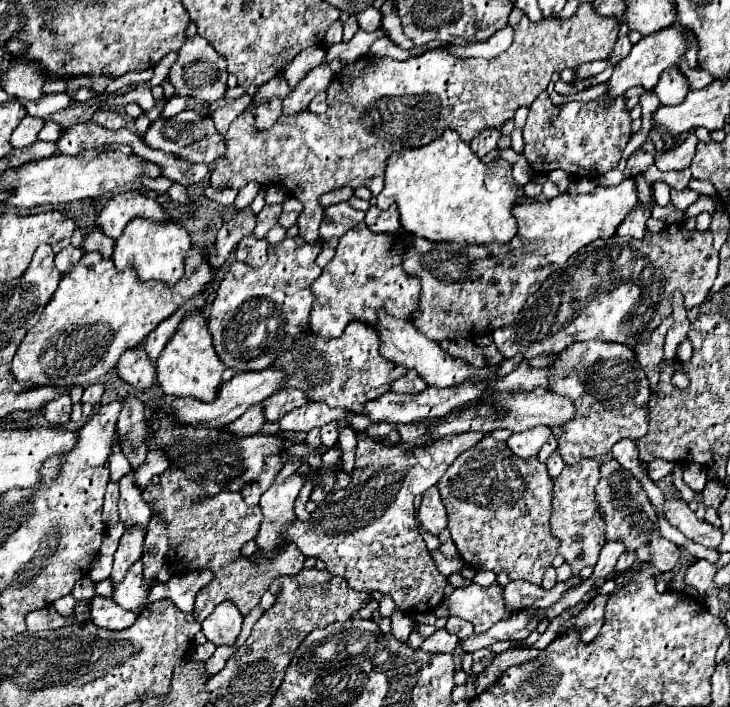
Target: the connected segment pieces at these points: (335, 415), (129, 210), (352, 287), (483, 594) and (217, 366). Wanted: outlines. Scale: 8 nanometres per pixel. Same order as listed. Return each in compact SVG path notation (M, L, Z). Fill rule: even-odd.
M308 401L306 405L290 411L286 417L278 421L280 431L292 431L292 433L308 433L314 427L324 427L328 423L340 423L344 421L350 411L332 409L322 401Z
M124 191L118 193L114 199L106 203L106 207L100 211L96 225L102 229L104 235L118 239L130 219L136 215L142 215L146 219L154 221L164 221L166 213L162 205L150 197L144 197L138 191Z
M356 227L344 233L336 247L334 259L312 283L316 303L310 313L310 329L324 339L338 337L344 331L346 323L352 319L376 325L380 309L386 309L388 315L396 319L408 319L412 311L418 309L420 281L418 277L408 277L404 273L404 255L406 249L398 243L394 235L374 235L368 227Z
M476 583L458 587L444 599L444 603L450 615L470 621L474 625L474 631L488 631L494 623L516 613L514 609L506 607L502 587L498 583L492 583L490 587L480 587Z
M194 313L184 321L180 321L178 329L174 331L174 335L170 337L170 341L166 343L164 351L156 361L156 377L166 395L174 395L174 397L192 395L206 403L216 399L216 391L222 383L224 369L226 369L224 363L218 359L214 351L212 337L208 333L208 325L202 313Z

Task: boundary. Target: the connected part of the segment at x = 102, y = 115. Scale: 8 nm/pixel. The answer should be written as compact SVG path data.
M108 109L96 111L96 115L92 117L92 121L96 121L98 125L102 125L102 127L106 127L106 129L110 129L110 131L116 131L116 129L126 127L126 121L124 121L118 113L108 111Z

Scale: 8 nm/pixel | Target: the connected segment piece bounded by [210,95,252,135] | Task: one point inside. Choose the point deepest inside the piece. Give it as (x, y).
(223, 117)

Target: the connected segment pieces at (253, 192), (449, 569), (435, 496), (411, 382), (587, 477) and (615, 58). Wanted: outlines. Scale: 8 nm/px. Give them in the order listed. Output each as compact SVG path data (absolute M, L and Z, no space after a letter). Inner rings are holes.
M248 183L244 189L238 191L238 197L236 197L236 201L234 201L234 207L236 207L238 211L242 211L244 207L248 207L248 205L254 201L254 197L258 195L258 191L260 191L260 185L258 185L258 183Z
M432 551L432 557L434 557L434 563L436 563L436 567L438 567L438 571L444 575L444 577L448 577L448 575L452 575L452 573L460 573L460 569L464 567L464 561L460 559L460 557L454 557L454 559L446 559L444 555L442 555L442 551Z
M436 485L430 487L428 491L424 491L418 515L420 515L422 525L432 535L438 535L446 527L446 509L444 509L444 503L440 499L440 493L438 493Z
M408 371L400 379L396 379L396 383L392 383L392 391L396 391L396 393L408 393L408 395L416 395L416 393L424 391L426 387L428 385L424 383L424 379L420 379L416 375L416 371Z
M582 459L572 467L564 467L562 473L554 479L552 493L552 515L550 515L550 531L552 537L560 541L558 553L570 563L572 573L578 575L584 567L594 567L600 555L602 545L606 543L604 519L600 515L594 489L600 479L600 461Z
M622 37L622 39L618 39L616 41L616 45L614 45L614 49L612 49L612 53L610 53L610 57L608 57L608 61L612 65L618 64L626 55L628 55L628 51L630 51L630 41L628 41L628 37Z

